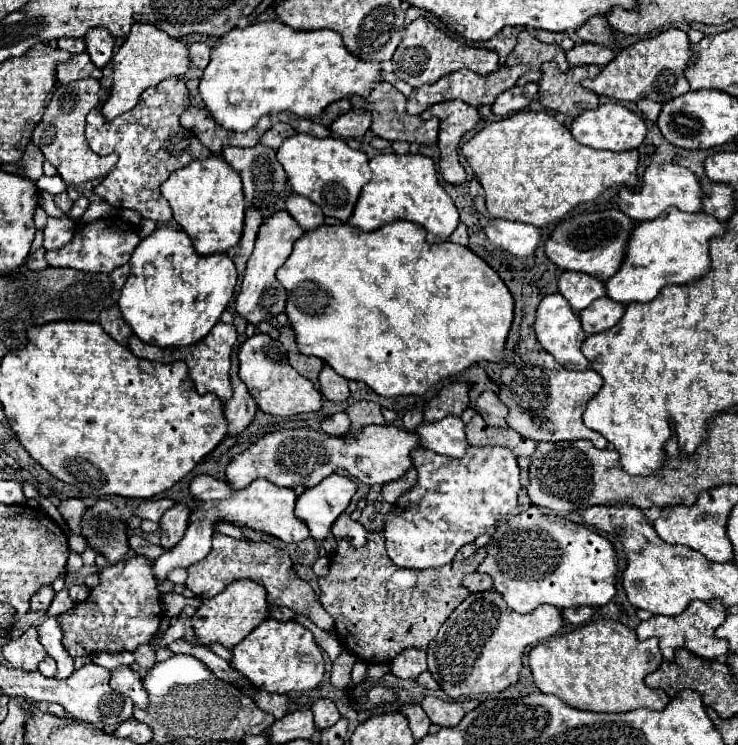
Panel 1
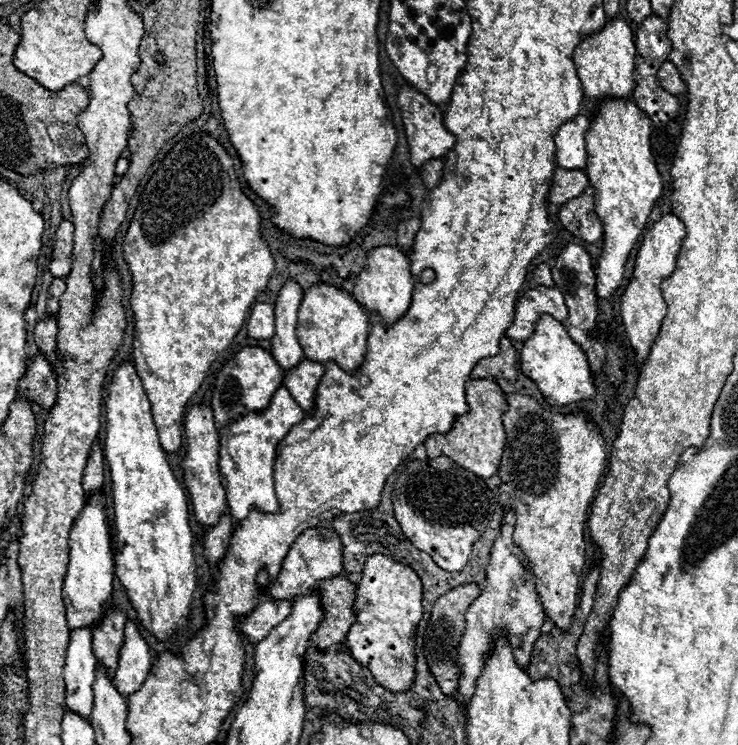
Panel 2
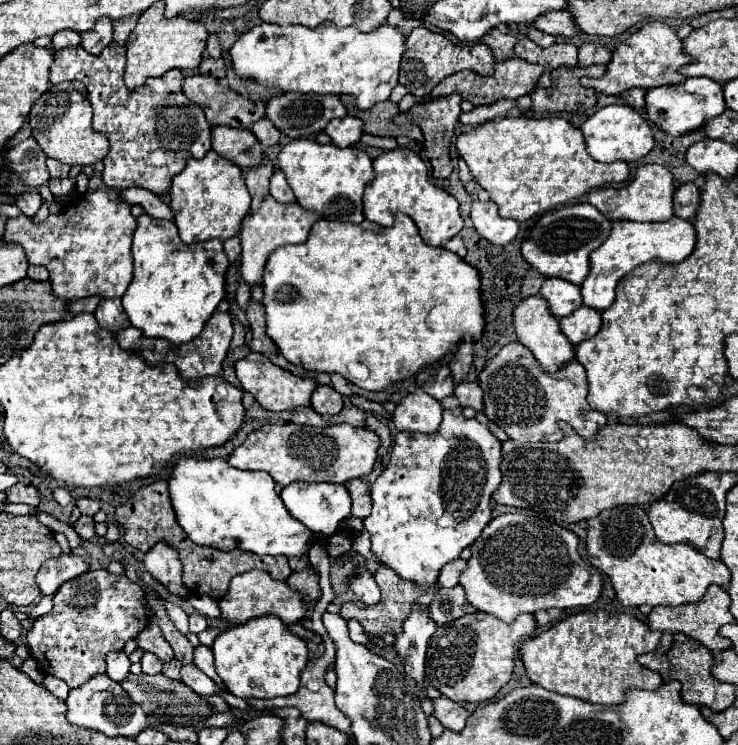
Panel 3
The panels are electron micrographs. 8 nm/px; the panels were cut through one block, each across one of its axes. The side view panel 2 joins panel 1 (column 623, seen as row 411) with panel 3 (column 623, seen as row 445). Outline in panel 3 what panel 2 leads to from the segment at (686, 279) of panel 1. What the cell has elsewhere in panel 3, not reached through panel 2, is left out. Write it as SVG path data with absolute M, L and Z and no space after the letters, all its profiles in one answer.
M672 216L666 222L612 222L612 234L608 240L590 254L590 274L582 284L584 306L606 310L614 302L616 284L640 264L658 260L662 264L678 264L686 260L696 246L696 228L692 222Z

